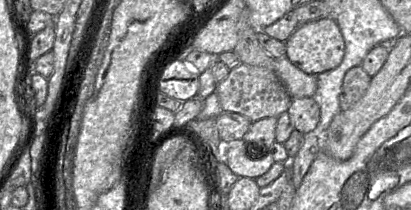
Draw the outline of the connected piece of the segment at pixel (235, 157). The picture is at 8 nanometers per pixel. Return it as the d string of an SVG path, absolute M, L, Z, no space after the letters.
M243 139L224 145L223 160L238 177L257 178L266 173L274 160L270 152L261 158L263 150L249 147Z

